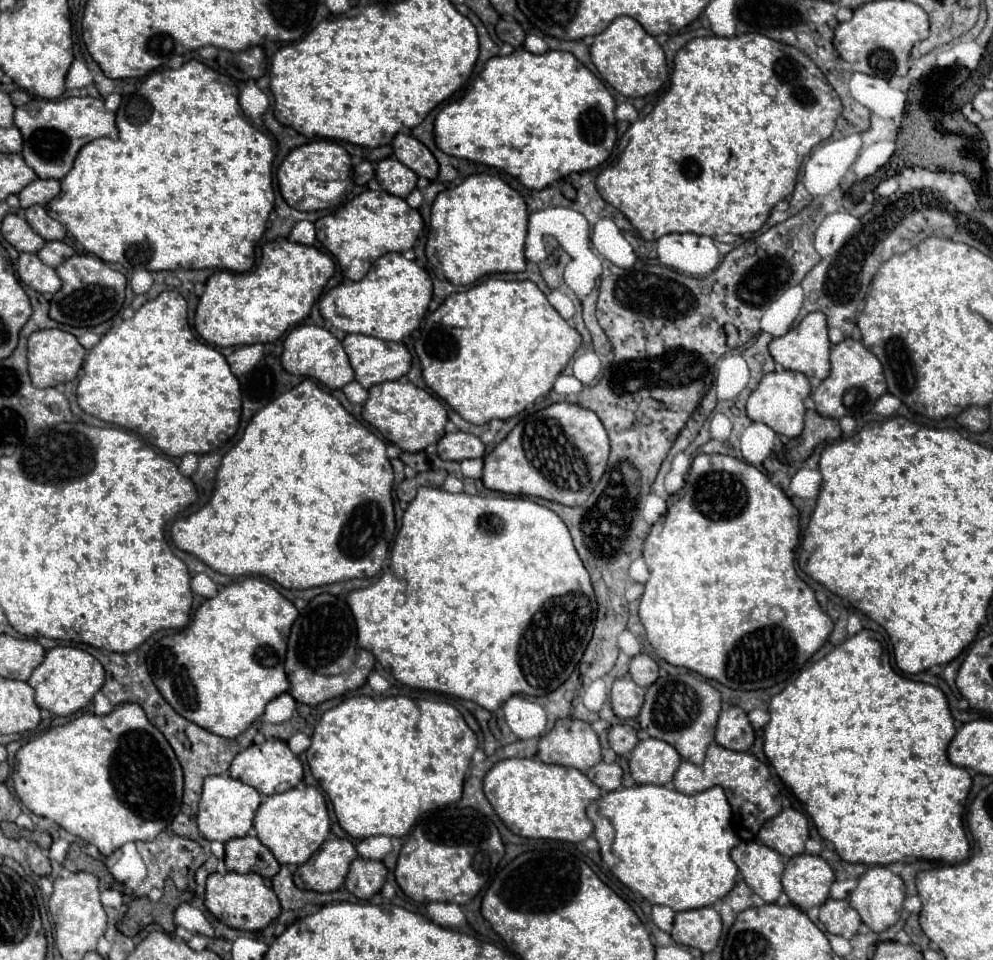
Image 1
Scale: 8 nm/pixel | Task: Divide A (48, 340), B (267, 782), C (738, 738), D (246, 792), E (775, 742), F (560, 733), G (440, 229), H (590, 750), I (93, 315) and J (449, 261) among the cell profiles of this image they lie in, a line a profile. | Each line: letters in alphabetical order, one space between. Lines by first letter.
A
B
C
D
E
F H
G J
I

